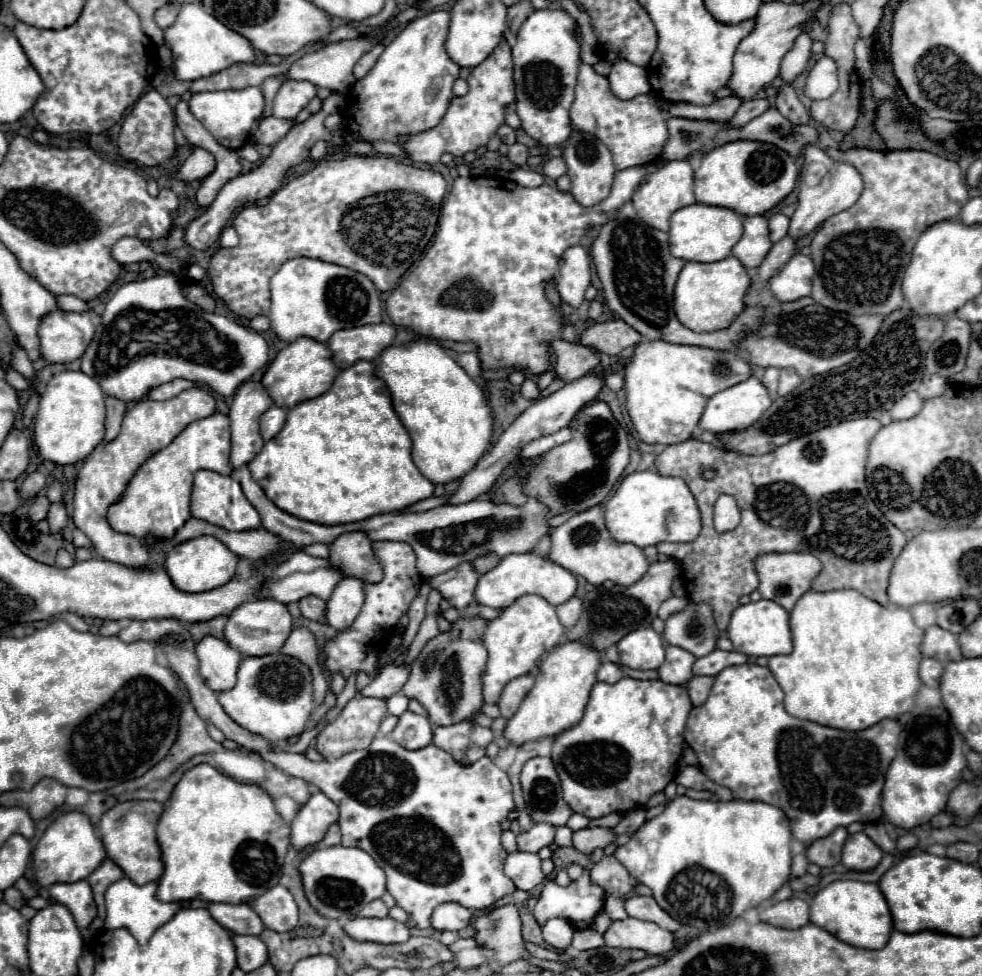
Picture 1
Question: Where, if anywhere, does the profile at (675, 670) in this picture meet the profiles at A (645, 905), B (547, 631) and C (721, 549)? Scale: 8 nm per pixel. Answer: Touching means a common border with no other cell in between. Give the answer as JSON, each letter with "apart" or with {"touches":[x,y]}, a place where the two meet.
{"A":"apart","B":"apart","C":"apart"}

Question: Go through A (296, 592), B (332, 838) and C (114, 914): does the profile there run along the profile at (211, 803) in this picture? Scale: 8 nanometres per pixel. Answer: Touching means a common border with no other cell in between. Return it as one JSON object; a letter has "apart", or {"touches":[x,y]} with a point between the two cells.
{"A":"apart","B":"apart","C":{"touches":[163,900]}}

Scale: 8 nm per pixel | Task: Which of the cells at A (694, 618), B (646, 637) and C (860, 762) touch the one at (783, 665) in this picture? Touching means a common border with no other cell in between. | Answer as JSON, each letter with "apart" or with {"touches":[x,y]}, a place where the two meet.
{"A":"apart","B":"apart","C":{"touches":[811,720]}}

